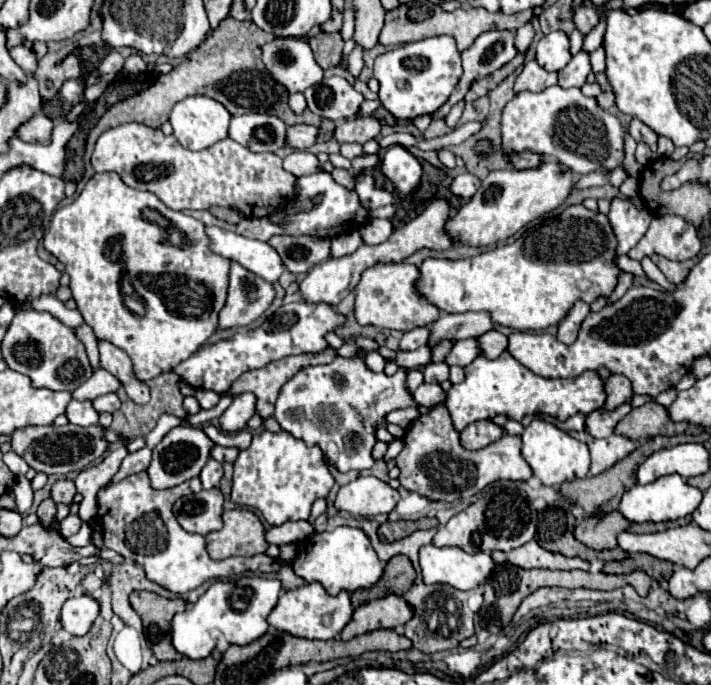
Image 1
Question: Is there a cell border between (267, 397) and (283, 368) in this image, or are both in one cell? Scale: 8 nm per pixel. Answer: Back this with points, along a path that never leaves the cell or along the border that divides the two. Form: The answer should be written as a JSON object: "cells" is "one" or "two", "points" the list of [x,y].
{"cells":"one","points":[[274,384]]}

